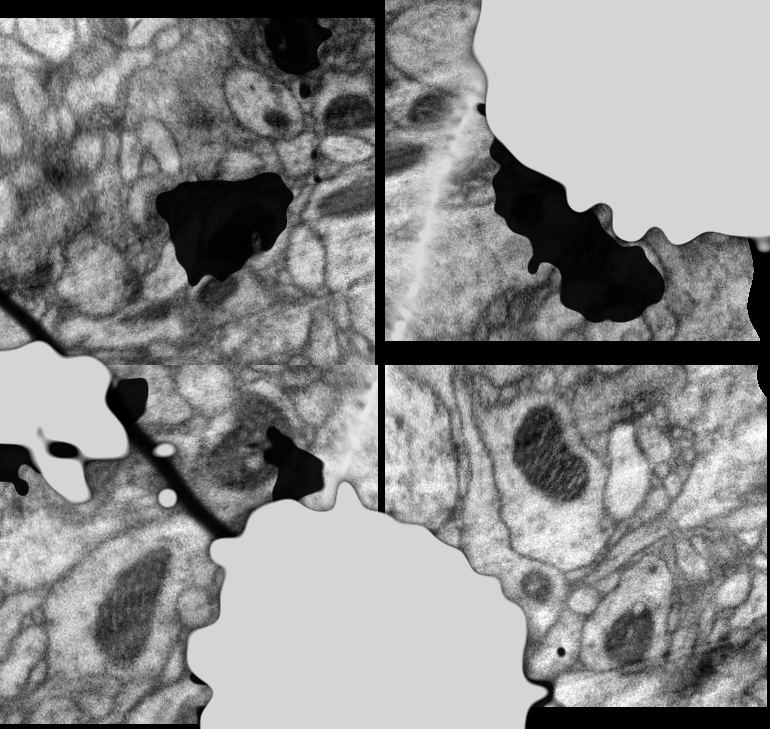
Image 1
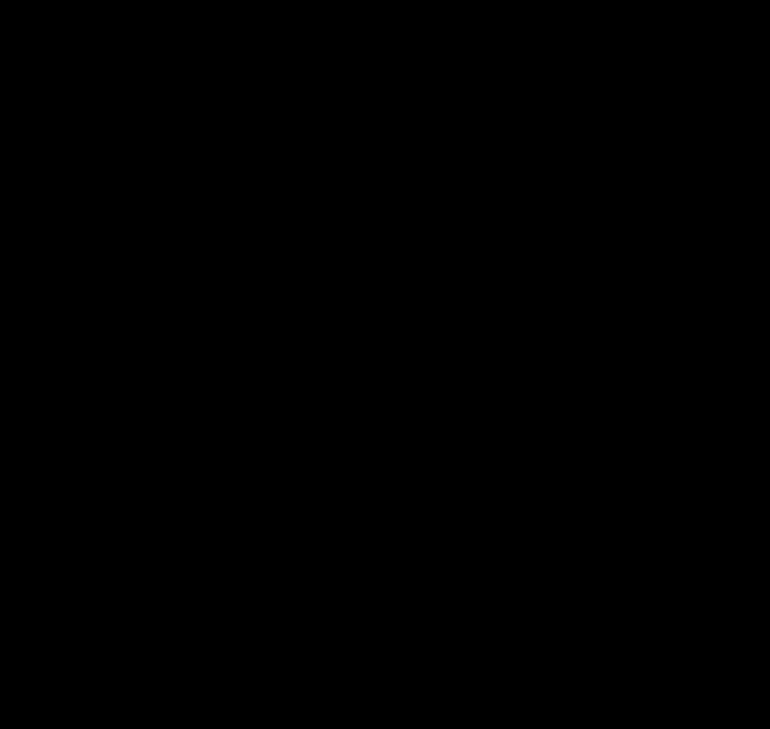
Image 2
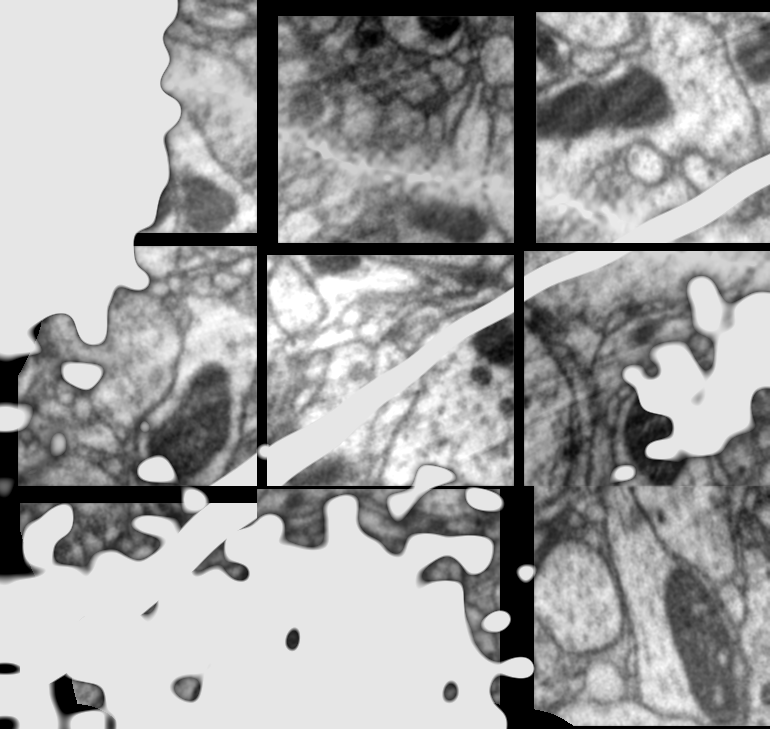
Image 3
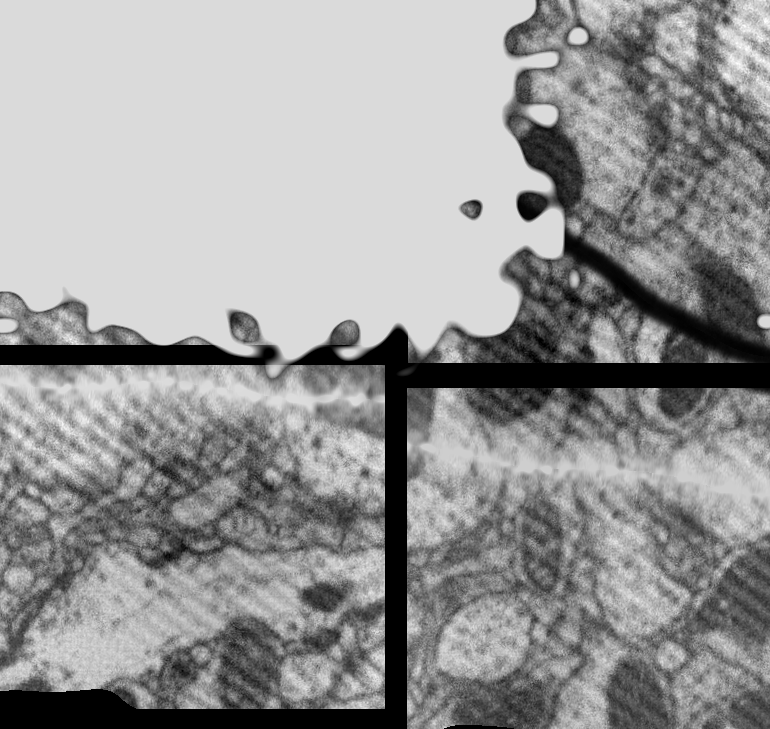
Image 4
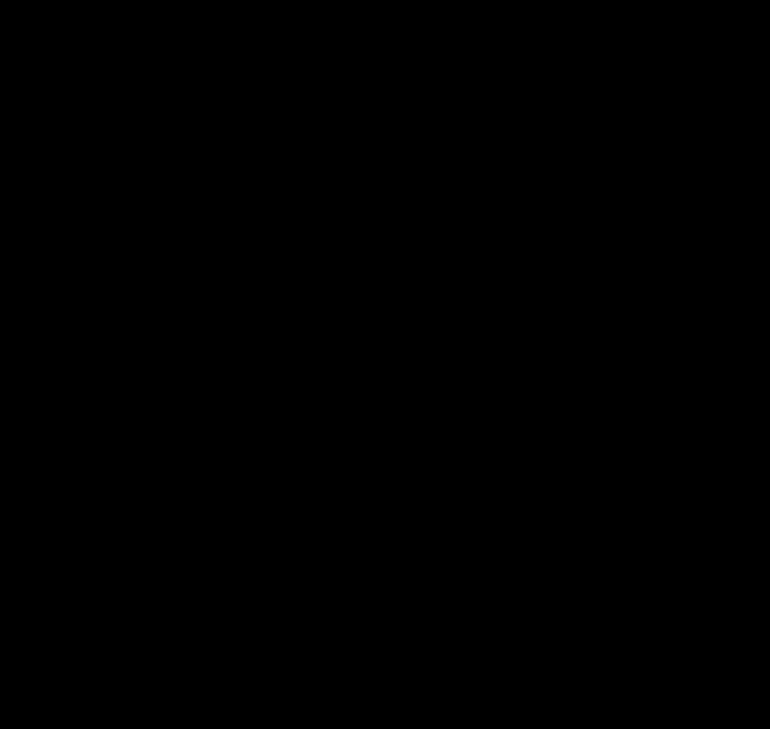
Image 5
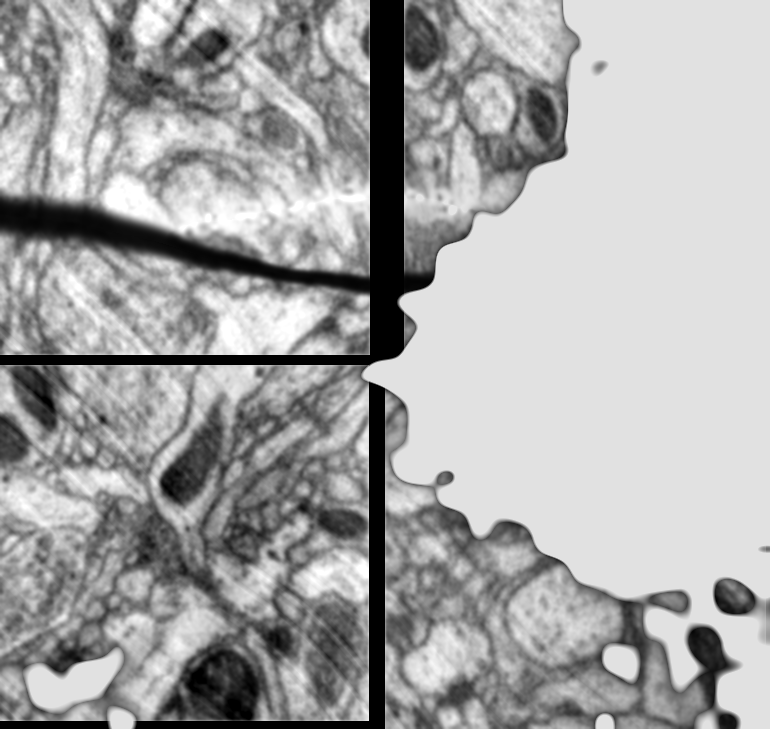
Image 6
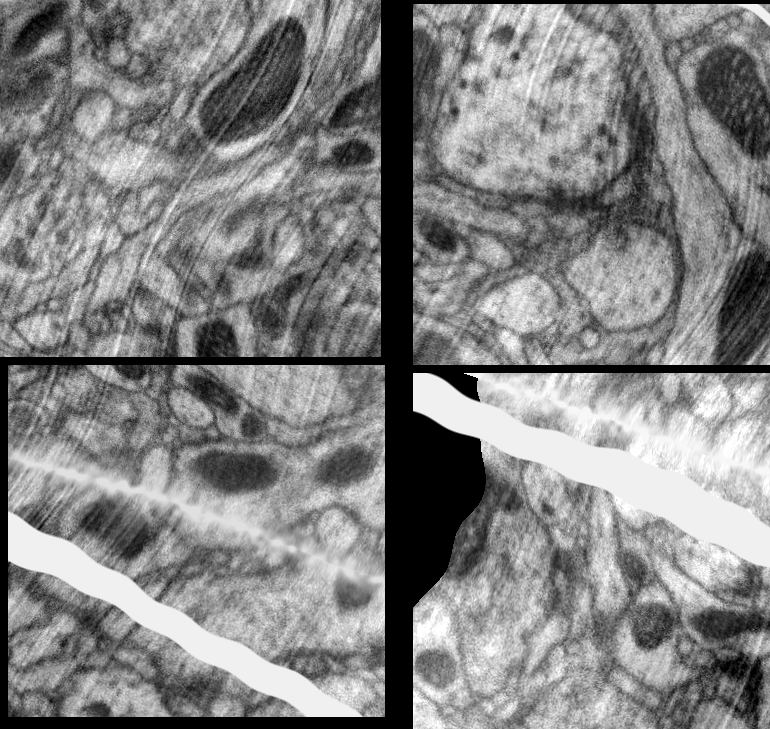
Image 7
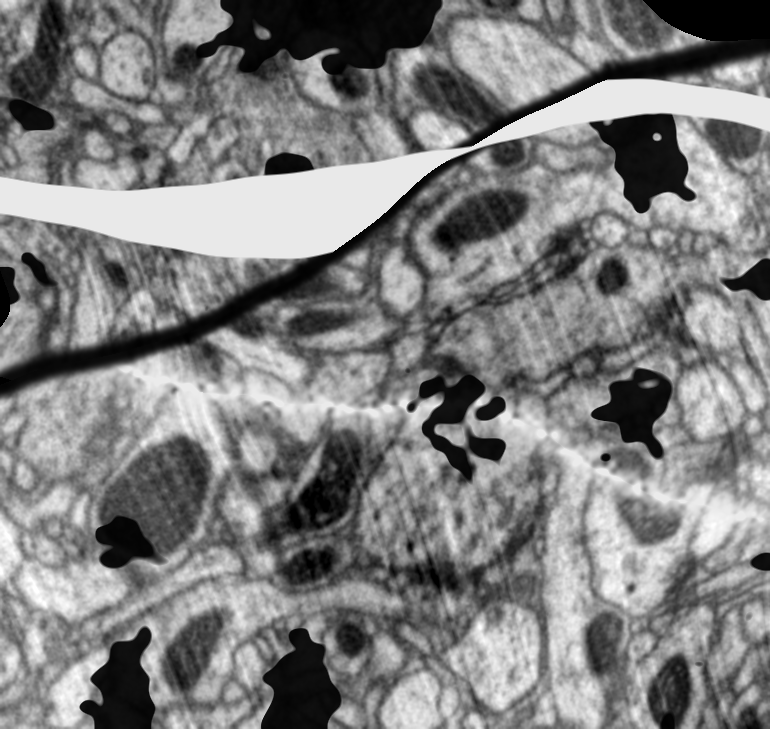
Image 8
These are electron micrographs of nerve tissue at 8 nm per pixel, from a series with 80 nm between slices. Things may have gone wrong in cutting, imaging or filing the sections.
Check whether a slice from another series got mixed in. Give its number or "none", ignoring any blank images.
none

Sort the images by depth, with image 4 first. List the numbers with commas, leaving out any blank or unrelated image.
4, 6, 3, 7, 8, 1

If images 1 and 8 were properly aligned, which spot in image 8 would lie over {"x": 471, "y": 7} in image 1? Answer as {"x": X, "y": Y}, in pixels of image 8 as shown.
{"x": 568, "y": 58}

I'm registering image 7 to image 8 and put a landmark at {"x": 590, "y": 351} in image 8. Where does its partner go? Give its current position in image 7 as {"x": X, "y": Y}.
{"x": 308, "y": 659}

